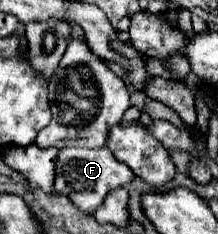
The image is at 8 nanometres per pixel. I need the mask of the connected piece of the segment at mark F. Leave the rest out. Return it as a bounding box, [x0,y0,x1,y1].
[54,146,134,214]

